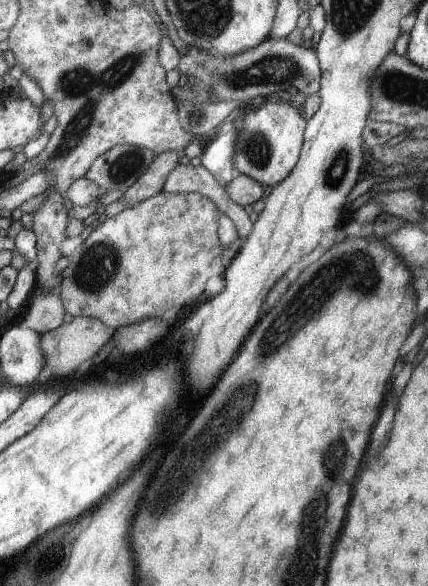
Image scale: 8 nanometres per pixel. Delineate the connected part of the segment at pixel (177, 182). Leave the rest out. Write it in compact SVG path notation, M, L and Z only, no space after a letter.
M178 164L167 176L164 187L170 193L201 193L207 195L233 220L240 237L251 234L253 223L242 204L236 203L219 183L214 174L202 164Z

